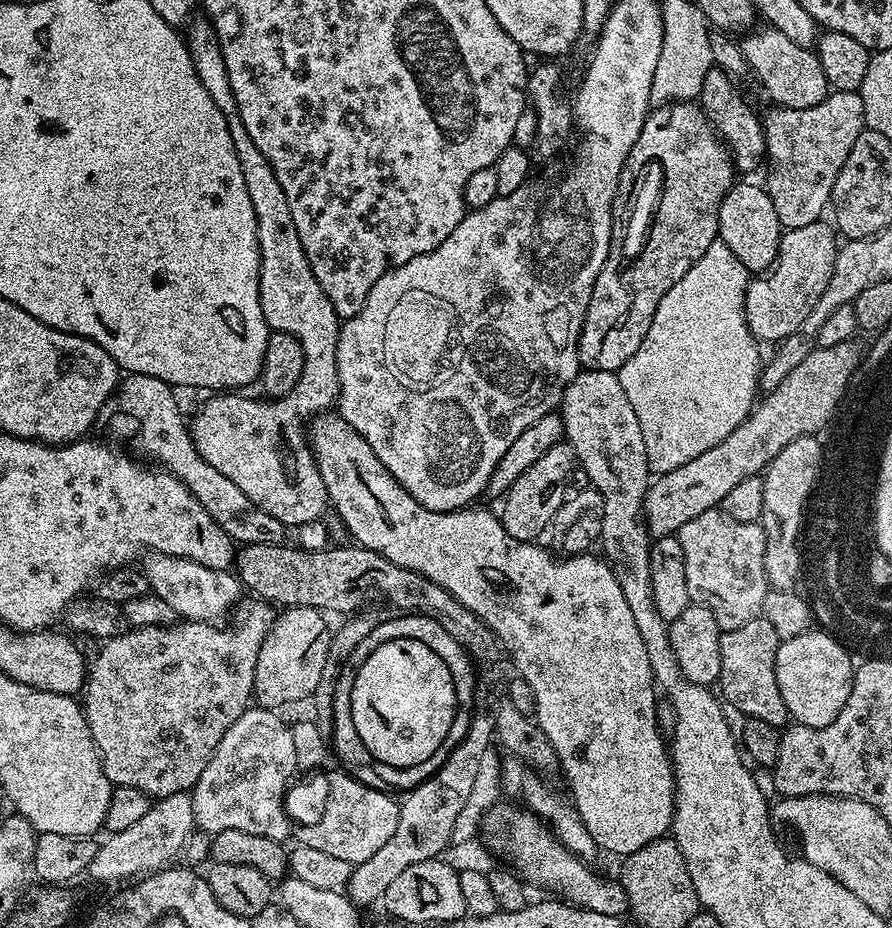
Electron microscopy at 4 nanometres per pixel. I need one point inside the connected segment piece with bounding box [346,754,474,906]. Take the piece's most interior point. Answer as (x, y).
(425, 821)

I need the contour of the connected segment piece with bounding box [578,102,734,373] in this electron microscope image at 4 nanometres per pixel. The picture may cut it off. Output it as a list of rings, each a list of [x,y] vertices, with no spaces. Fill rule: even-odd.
[[[673,102],[653,107],[638,134],[638,142],[630,150],[622,166],[616,200],[612,204],[612,249],[594,282],[590,306],[578,342],[581,369],[593,372],[606,370],[619,373],[620,367],[642,346],[658,302],[666,298],[666,290],[710,250],[720,235],[718,210],[722,198],[732,189],[734,165],[732,155],[716,134],[712,123],[704,116],[704,109],[696,102]]]

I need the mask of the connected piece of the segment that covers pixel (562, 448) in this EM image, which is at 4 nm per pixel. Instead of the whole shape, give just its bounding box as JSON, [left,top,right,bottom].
[498,442,577,541]

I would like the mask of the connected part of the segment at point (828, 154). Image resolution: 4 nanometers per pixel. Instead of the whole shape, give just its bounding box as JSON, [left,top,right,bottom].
[763,91,866,230]

